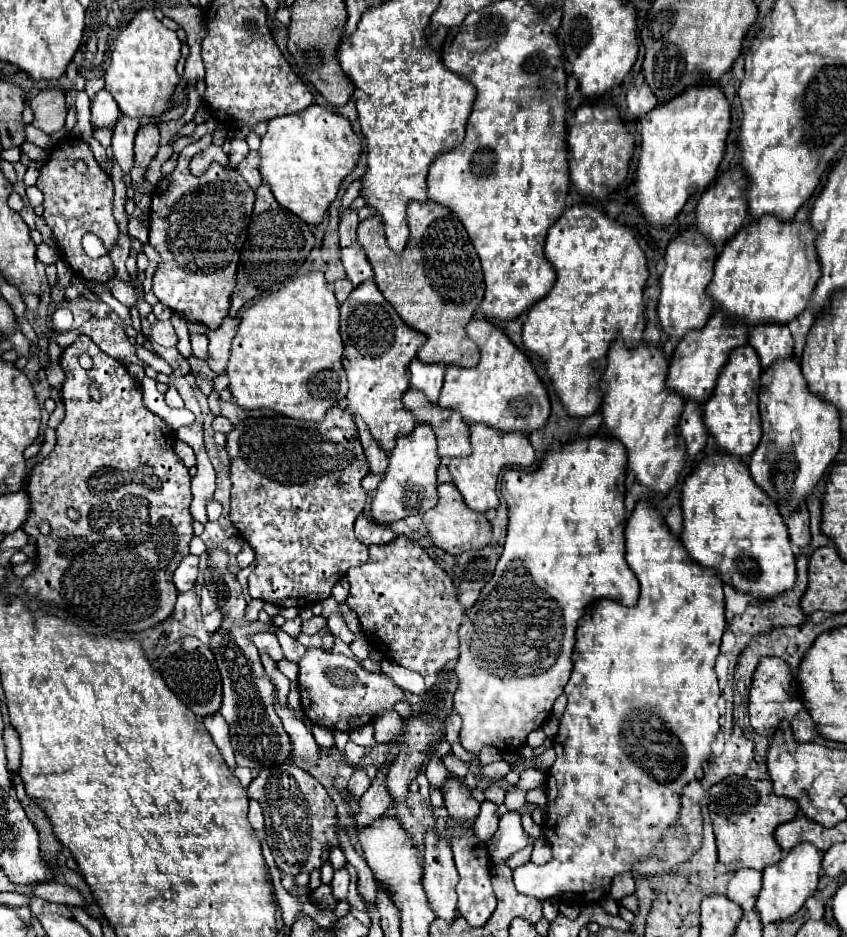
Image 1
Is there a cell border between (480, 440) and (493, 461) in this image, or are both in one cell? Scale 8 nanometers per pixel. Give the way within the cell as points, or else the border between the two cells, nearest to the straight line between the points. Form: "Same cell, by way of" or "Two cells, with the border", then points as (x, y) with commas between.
Same cell, by way of (499, 447), (496, 458)

